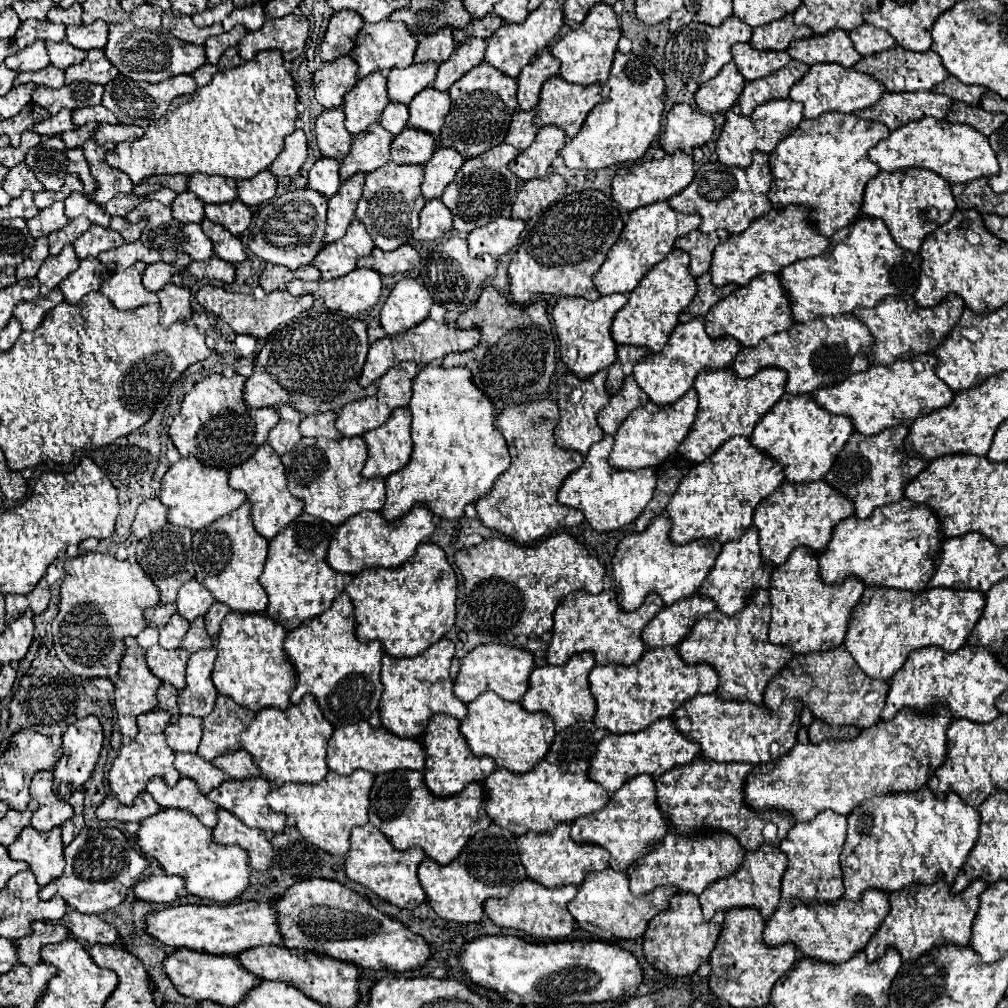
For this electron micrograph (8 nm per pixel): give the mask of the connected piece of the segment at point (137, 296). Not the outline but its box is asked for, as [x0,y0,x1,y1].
[100,262,158,310]

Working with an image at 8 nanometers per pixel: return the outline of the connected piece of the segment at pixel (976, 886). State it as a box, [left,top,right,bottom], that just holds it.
[864,880,986,962]

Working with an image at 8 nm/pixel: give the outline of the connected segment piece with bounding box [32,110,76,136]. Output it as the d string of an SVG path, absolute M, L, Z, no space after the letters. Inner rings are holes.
M62 110L62 112L58 112L58 114L50 116L48 120L44 120L44 122L40 122L40 124L36 124L36 126L32 128L32 132L42 134L42 136L60 136L62 132L76 128L76 126L72 124L70 114L72 114L70 110Z

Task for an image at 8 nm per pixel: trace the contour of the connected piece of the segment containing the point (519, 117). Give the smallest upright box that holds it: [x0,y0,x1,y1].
[504,110,538,150]

